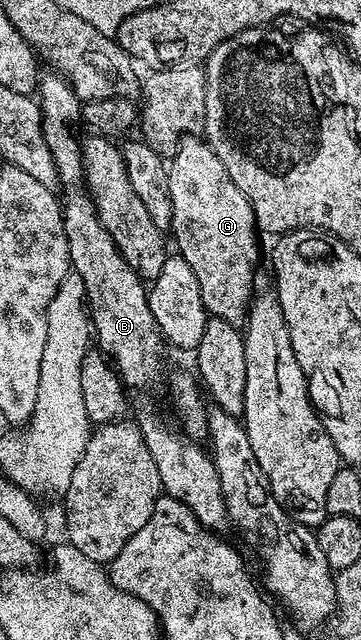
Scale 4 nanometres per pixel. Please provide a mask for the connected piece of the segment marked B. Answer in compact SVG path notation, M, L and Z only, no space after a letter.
M56 71L42 76L39 81L39 104L41 106L41 133L45 136L47 147L51 151L51 159L57 168L57 181L65 184L65 197L63 193L63 212L65 215L65 234L67 235L67 247L69 248L69 264L72 272L77 273L85 284L85 300L91 310L91 329L95 334L96 344L101 351L107 354L125 383L126 390L153 389L161 379L161 345L163 338L157 331L157 324L151 315L149 306L149 294L146 282L137 276L137 272L125 262L123 255L117 250L117 244L111 239L107 227L97 214L97 208L83 184L84 165L81 162L82 142L77 141L77 133L73 130L73 124L82 120L83 102L77 98L75 91L69 82Z

